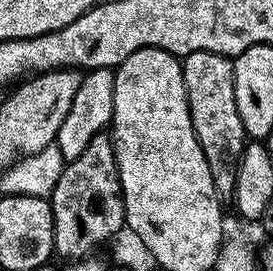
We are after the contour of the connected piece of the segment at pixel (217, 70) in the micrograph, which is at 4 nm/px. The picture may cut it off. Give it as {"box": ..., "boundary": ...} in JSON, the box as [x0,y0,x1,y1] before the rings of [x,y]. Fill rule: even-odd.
{"box":[181,51,248,194],"boundary":[[[193,51],[188,57],[182,58],[181,64],[193,131],[201,143],[201,151],[205,151],[213,183],[220,194],[234,194],[235,176],[248,135],[243,130],[241,115],[237,115],[235,67],[232,58],[222,57],[213,51]]]}

